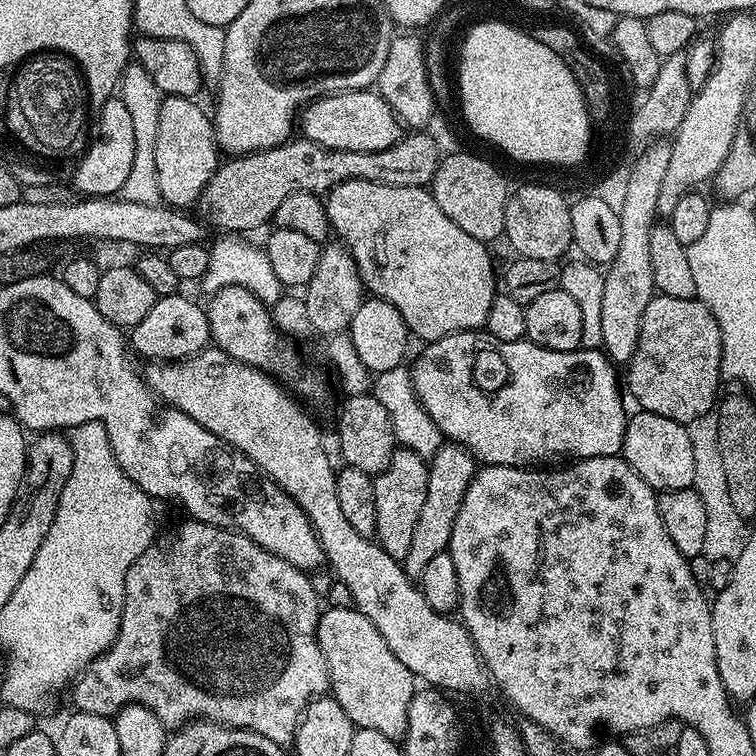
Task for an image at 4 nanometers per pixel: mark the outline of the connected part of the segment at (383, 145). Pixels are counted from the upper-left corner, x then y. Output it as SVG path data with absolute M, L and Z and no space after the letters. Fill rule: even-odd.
M379 91L334 92L314 100L299 113L298 128L303 139L312 140L334 150L386 150L394 146L402 135L402 121L392 113L392 107L382 99Z

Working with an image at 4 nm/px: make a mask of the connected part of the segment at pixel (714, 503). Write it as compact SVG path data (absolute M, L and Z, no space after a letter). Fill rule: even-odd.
M716 410L700 415L688 425L691 444L694 446L696 461L694 462L693 488L702 498L706 509L706 537L703 542L703 555L709 560L736 560L742 552L742 546L747 539L745 519L742 519L732 505L728 493L728 485L723 469L723 459L718 441L718 418Z

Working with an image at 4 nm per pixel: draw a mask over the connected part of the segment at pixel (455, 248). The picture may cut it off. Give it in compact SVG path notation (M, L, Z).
M351 180L334 185L327 193L326 207L331 231L354 258L365 289L375 299L390 302L402 314L409 333L431 342L454 332L480 330L487 325L490 306L498 294L498 272L492 269L489 245L470 238L466 230L454 226L434 202L427 187L386 186L365 180Z

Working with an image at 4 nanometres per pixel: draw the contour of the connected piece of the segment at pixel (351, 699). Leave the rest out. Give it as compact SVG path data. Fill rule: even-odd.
M354 606L325 607L316 627L318 646L326 658L331 695L346 710L356 728L378 730L386 738L400 742L407 734L407 710L414 693L414 677L386 646L374 622Z

